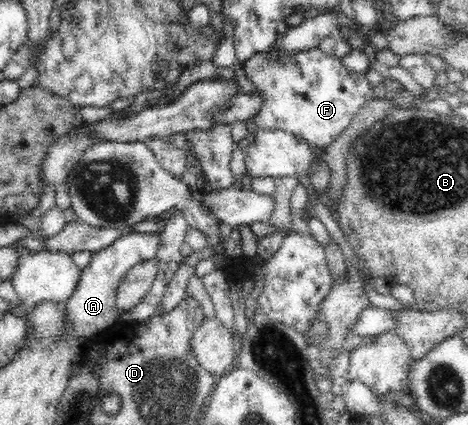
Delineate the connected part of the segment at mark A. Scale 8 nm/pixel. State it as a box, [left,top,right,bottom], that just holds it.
[63,216,166,340]

